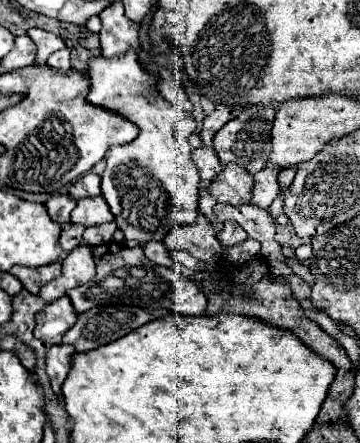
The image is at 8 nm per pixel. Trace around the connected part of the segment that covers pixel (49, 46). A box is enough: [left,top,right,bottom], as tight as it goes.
[26,28,66,64]

